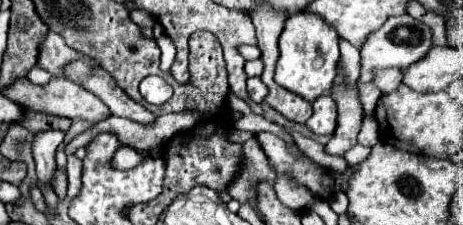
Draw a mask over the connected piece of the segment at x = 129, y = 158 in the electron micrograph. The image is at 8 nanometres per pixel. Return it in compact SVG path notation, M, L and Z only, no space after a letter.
M119 147L111 159L113 169L133 169L137 167L149 153L137 153L133 147Z

